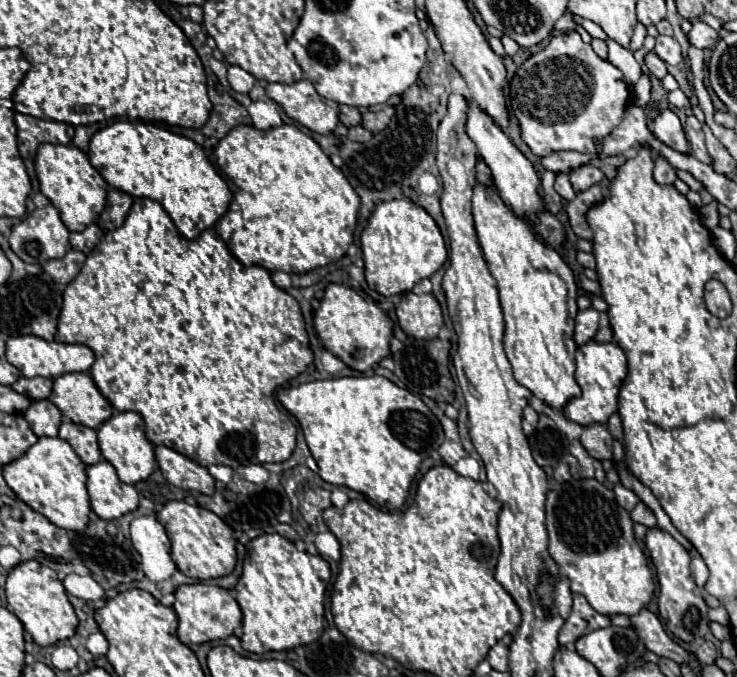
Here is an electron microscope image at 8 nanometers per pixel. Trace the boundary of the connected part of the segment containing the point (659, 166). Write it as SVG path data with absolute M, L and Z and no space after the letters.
M657 156L655 158L655 180L659 184L673 184L677 180L677 174L675 174L675 168L663 158L663 156Z

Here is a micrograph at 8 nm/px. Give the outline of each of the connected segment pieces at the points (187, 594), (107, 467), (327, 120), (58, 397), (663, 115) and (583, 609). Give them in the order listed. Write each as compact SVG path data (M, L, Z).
M187 584L179 586L175 590L175 604L173 610L179 618L177 626L177 638L183 644L203 644L203 642L213 642L213 640L223 640L233 634L235 628L241 626L241 608L237 600L223 588L211 586L211 584Z
M107 460L87 466L87 492L91 510L103 520L121 518L139 506L137 490L129 484L123 484Z
M309 80L293 84L267 84L265 92L289 118L317 134L331 134L339 124L339 104L317 94Z
M71 372L55 378L49 400L63 416L89 428L99 428L113 414L113 406L97 390L87 372Z
M661 110L657 116L655 116L655 136L667 144L669 148L681 152L681 154L689 154L689 142L685 138L685 132L683 132L683 126L679 122L679 118L675 116L675 112L671 110Z
M573 594L573 610L571 610L571 616L565 620L561 632L559 632L559 644L563 644L563 646L575 644L575 640L581 638L583 634L605 628L609 624L611 624L609 616L593 610L589 606L589 602L585 600L585 596Z

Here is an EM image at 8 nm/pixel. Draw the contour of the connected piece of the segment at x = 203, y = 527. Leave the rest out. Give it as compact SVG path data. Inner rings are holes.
M173 500L173 502L167 502L157 512L157 520L163 524L171 540L171 558L185 576L191 576L197 580L209 580L209 578L219 578L233 572L237 562L235 538L231 528L217 514L201 506L191 506L187 502Z

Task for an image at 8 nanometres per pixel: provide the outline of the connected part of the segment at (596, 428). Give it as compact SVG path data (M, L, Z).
M591 424L583 428L581 444L595 460L611 460L613 458L613 436L605 424Z

